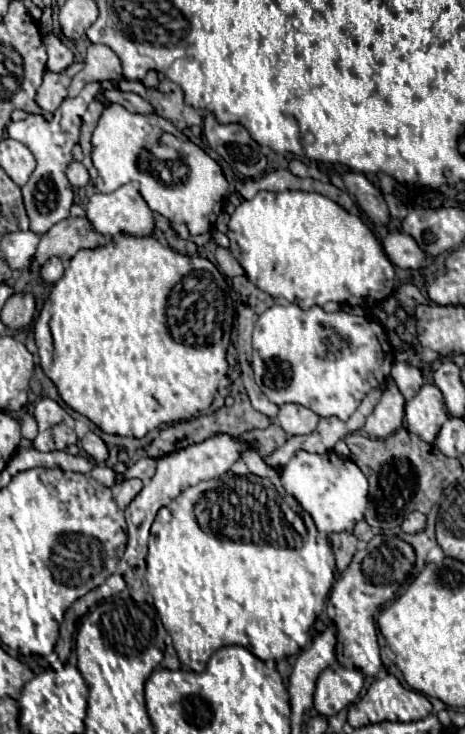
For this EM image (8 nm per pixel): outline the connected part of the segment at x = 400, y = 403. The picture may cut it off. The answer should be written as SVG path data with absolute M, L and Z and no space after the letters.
M389 384L379 404L375 406L373 414L367 418L363 430L373 438L387 438L403 424L405 416L403 410L405 410L405 398L401 396L395 384Z

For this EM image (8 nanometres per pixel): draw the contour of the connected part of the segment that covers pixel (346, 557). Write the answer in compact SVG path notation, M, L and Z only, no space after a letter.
M339 532L331 536L331 542L333 542L333 552L339 568L345 568L357 550L357 538L351 532Z

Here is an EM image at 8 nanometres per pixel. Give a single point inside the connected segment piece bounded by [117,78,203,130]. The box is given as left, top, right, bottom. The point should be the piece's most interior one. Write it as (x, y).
(171, 106)

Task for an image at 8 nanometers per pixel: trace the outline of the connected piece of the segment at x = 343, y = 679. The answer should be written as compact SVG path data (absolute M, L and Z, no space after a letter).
M329 666L321 672L315 688L313 706L321 716L335 716L353 704L363 688L363 674L343 666Z

